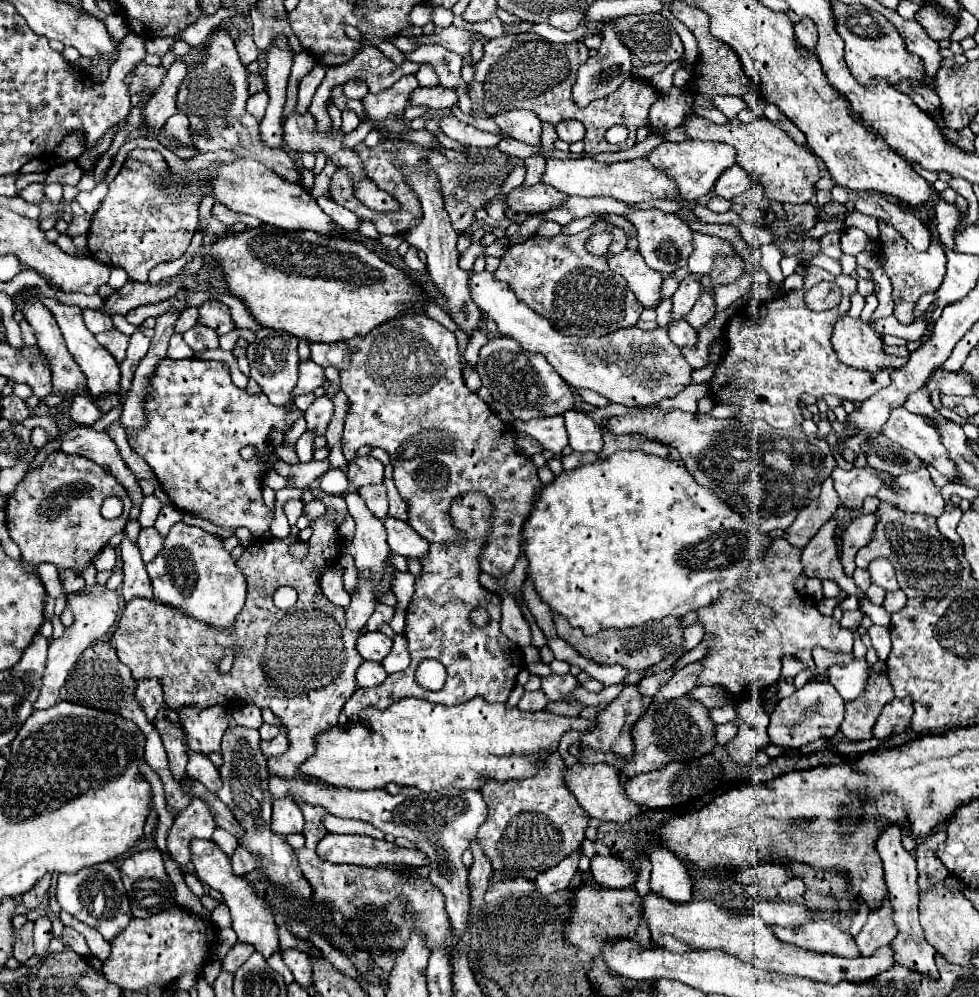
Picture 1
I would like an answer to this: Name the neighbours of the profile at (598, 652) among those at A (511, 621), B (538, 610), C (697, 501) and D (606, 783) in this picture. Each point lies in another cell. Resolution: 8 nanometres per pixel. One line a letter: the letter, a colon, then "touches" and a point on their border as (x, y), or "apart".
A: apart
B: touches (555, 624)
C: touches (610, 627)
D: apart

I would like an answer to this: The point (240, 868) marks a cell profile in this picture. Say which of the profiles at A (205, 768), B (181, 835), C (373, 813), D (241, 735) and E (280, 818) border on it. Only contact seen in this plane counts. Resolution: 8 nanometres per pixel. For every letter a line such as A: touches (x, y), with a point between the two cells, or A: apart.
A: apart
B: apart
C: apart
D: touches (253, 853)
E: apart

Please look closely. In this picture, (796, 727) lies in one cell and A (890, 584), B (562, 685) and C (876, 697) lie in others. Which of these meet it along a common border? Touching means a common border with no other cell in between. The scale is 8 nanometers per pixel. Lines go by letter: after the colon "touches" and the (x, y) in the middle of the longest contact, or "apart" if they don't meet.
A: apart
B: apart
C: touches (843, 715)

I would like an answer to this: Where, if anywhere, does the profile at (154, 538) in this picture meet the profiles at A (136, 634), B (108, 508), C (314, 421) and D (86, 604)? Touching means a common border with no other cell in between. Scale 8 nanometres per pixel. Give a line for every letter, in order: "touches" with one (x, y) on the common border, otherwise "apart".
A: apart
B: apart
C: apart
D: apart

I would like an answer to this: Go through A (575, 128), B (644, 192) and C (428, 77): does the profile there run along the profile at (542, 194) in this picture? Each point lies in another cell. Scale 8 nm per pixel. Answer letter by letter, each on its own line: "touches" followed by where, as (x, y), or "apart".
A: apart
B: touches (555, 188)
C: apart

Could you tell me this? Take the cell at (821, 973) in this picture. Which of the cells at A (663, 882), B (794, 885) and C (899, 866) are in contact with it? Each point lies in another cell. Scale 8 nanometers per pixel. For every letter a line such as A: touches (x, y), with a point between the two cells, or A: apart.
A: touches (669, 900)
B: apart
C: touches (894, 953)

